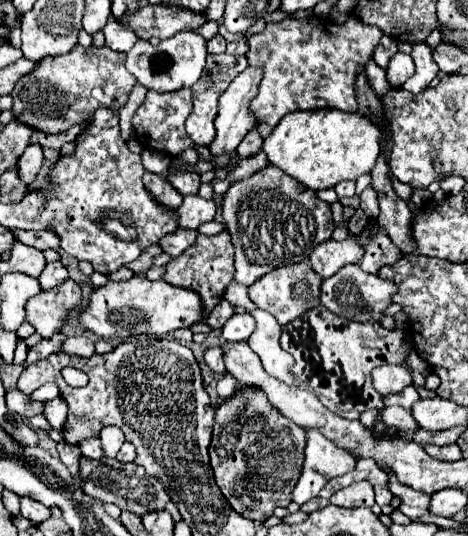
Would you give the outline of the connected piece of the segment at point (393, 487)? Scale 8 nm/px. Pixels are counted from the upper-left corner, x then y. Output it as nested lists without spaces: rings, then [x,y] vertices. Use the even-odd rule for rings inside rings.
[[[383,468],[389,476],[389,492],[397,498],[401,498],[401,512],[405,516],[409,516],[411,520],[417,520],[419,516],[427,514],[427,506],[429,506],[429,496],[425,492],[415,492],[413,488],[407,488],[405,484],[401,484],[391,472],[389,468]]]

